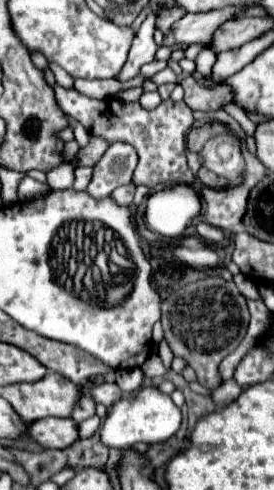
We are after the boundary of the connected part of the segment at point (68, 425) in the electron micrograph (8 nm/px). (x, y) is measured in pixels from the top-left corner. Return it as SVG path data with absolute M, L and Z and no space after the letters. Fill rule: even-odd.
M47 417L27 425L27 437L47 449L65 449L77 439L77 423L67 419Z

